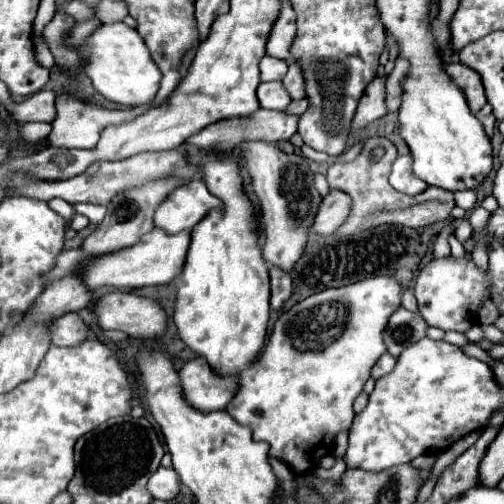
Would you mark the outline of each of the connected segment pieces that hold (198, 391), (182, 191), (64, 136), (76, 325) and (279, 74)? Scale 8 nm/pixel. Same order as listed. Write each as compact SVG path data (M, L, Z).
M204 358L188 360L180 372L184 400L200 412L224 410L238 390L238 378L220 378Z
M192 180L176 188L154 212L154 224L168 234L192 230L210 210L222 208L222 202L212 196L202 180Z
M64 94L56 100L56 120L52 122L52 132L48 136L50 144L54 146L66 146L66 148L94 148L100 136L100 130L106 124L118 124L124 120L132 120L138 114L142 114L144 110L148 110L150 106L142 106L142 108L130 108L130 110L104 110L98 106L86 106L82 102L78 102L74 96Z
M64 314L54 322L52 344L54 346L76 346L88 338L88 326L78 314Z
M264 56L260 60L260 78L262 82L272 82L272 80L282 80L284 74L288 72L288 62L272 56Z

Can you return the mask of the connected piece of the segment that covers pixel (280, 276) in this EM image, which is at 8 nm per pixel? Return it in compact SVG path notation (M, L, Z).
M274 268L274 270L270 270L270 284L272 284L270 306L272 306L272 310L280 310L282 304L292 296L292 278L290 278L290 274Z

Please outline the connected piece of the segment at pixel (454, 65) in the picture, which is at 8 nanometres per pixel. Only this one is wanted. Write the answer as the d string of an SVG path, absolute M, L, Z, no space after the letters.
M450 62L446 66L446 72L452 78L452 82L456 82L460 86L460 90L464 92L464 96L468 100L468 108L472 110L472 114L476 114L486 104L480 76L460 62Z

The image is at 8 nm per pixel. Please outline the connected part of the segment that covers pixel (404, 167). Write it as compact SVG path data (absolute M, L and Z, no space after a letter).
M398 156L396 162L392 164L392 174L390 174L390 184L404 194L420 194L428 186L412 176L412 156Z

